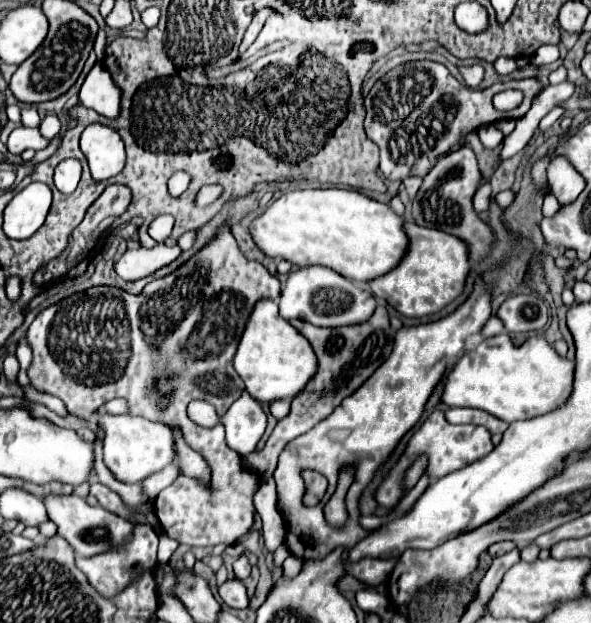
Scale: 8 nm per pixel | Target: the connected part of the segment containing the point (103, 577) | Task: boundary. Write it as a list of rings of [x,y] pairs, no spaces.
[[[137,524],[135,530],[133,530],[133,538],[131,542],[127,542],[127,548],[121,546],[121,548],[115,548],[111,552],[103,552],[99,556],[93,556],[93,558],[81,558],[77,556],[75,558],[75,564],[77,568],[87,576],[89,584],[93,588],[97,588],[97,592],[101,596],[107,596],[107,598],[113,598],[117,596],[127,584],[131,584],[131,578],[133,578],[133,572],[139,570],[139,568],[157,568],[157,546],[159,546],[159,538],[155,534],[155,530],[151,526],[141,526]]]

